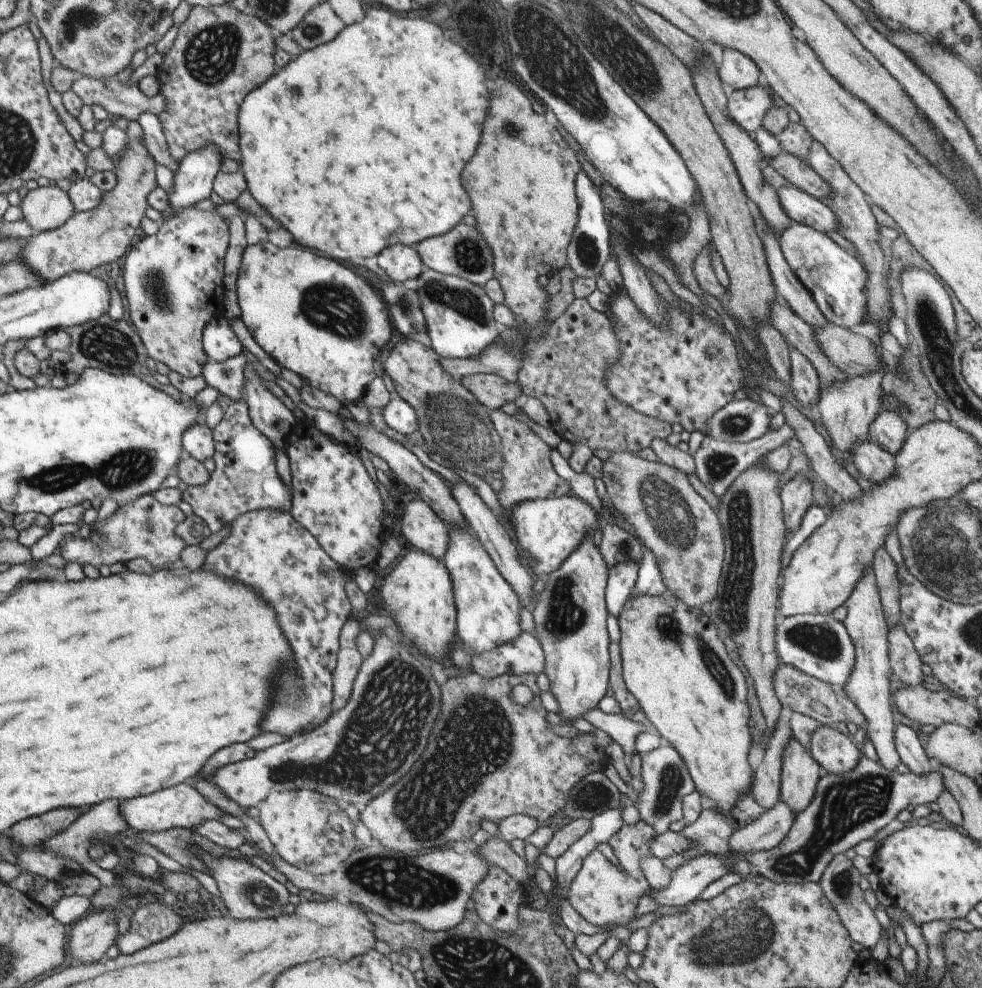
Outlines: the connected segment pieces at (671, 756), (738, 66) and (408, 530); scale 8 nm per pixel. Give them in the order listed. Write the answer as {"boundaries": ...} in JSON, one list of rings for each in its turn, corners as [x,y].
{"boundaries":[[[[661,743],[655,750],[641,756],[641,782],[643,790],[636,792],[637,803],[634,804],[638,810],[640,820],[654,828],[654,832],[661,834],[669,830],[681,819],[681,798],[695,790],[689,771],[684,765],[681,756],[673,746]]],[[[723,47],[722,60],[716,67],[716,74],[727,91],[741,90],[757,85],[760,70],[748,56]]],[[[413,499],[398,507],[401,511],[401,532],[407,546],[441,561],[449,540],[446,524],[421,499]]]]}

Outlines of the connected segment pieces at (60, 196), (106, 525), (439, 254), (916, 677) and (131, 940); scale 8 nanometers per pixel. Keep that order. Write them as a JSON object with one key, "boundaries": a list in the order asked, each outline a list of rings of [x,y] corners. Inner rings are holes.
{"boundaries":[[[[57,185],[28,190],[18,206],[21,218],[37,233],[56,229],[75,212],[67,193]]],[[[143,495],[139,499],[135,499],[131,503],[125,503],[124,505],[118,505],[114,512],[104,521],[96,523],[95,531],[90,532],[87,540],[82,540],[77,534],[70,539],[67,536],[64,537],[60,543],[59,554],[69,562],[76,562],[81,567],[83,564],[91,564],[95,568],[101,566],[101,564],[113,564],[113,562],[121,562],[125,564],[128,560],[142,558],[149,564],[152,564],[155,568],[172,568],[179,564],[180,552],[186,547],[183,540],[179,539],[173,534],[173,528],[183,522],[185,516],[183,512],[176,505],[161,505],[153,495]]],[[[462,221],[443,234],[422,240],[414,249],[423,265],[442,275],[456,276],[480,287],[492,278],[492,256],[487,243],[473,226]]],[[[893,625],[886,632],[888,646],[888,663],[893,672],[893,678],[903,685],[913,686],[921,684],[923,674],[922,663],[905,634],[902,625]]],[[[157,899],[129,912],[129,930],[119,935],[115,945],[119,954],[128,955],[171,936],[183,924],[181,919]]]]}

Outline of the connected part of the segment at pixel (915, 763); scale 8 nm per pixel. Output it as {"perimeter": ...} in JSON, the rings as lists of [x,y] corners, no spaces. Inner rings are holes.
{"perimeter":[[[895,722],[895,724],[897,728],[894,733],[894,745],[900,762],[903,762],[915,776],[922,777],[929,774],[934,765],[926,755],[916,732],[901,723]]]}

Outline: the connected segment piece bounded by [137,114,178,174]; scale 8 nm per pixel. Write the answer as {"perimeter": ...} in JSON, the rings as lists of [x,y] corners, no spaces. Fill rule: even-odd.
{"perimeter":[[[139,114],[137,121],[141,127],[141,143],[156,164],[167,168],[171,174],[177,172],[176,162],[168,152],[167,143],[160,121],[154,114]]]}

